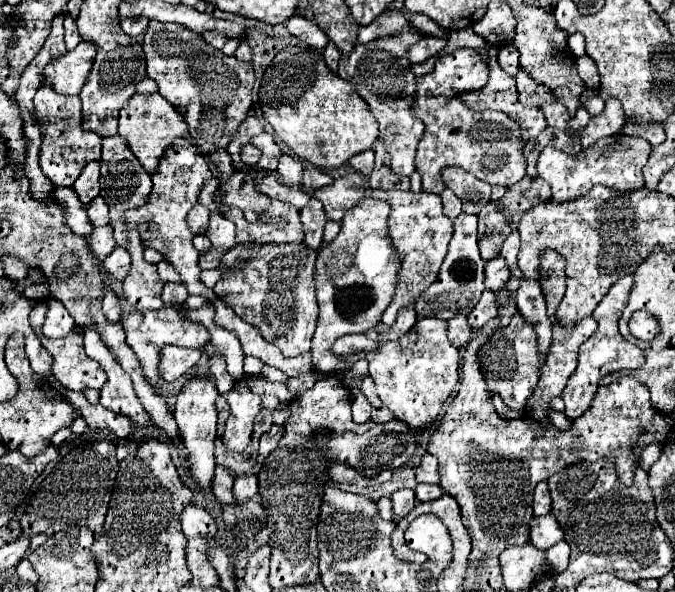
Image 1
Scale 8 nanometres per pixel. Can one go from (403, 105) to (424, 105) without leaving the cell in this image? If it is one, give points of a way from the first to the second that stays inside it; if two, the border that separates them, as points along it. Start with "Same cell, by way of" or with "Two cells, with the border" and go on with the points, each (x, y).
Two cells, with the border (415, 171), (414, 160), (417, 145), (424, 133), (423, 122), (420, 122), (413, 109), (417, 77)

